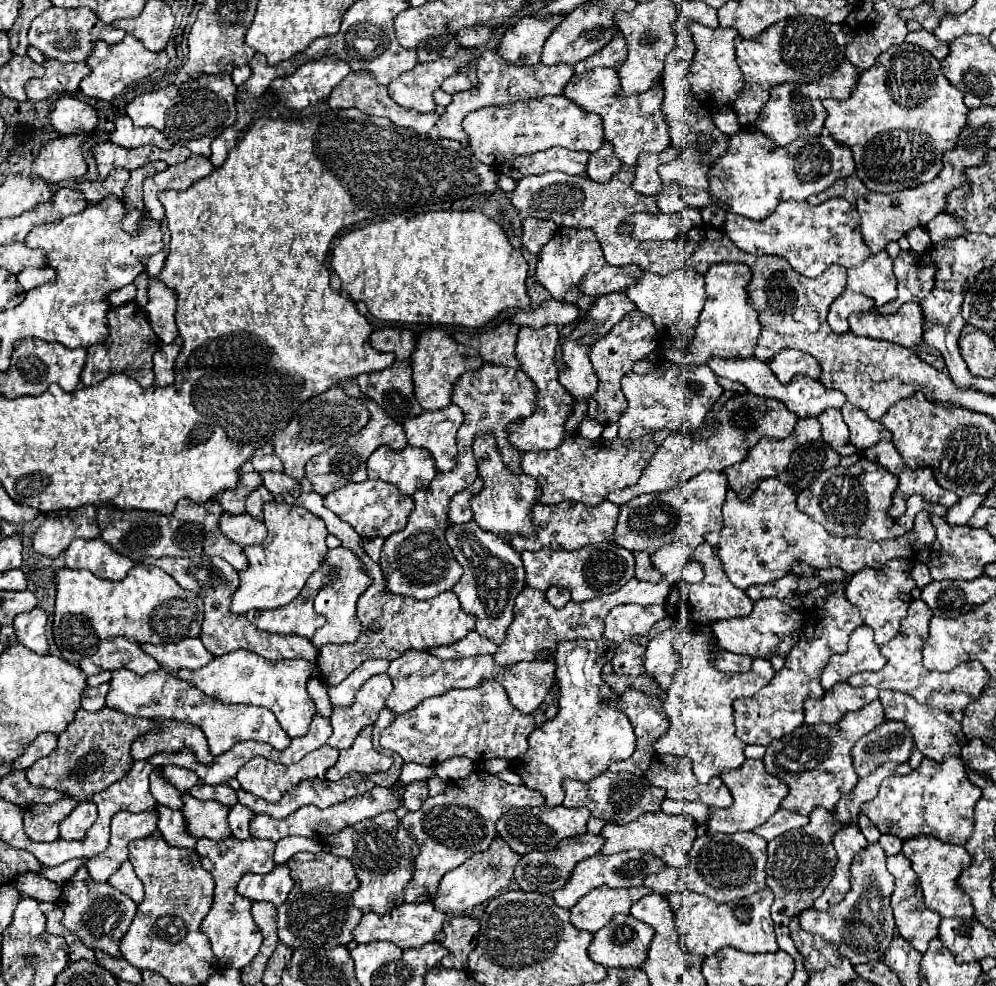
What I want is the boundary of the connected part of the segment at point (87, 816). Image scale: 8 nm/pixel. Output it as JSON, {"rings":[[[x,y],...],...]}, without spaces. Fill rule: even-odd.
{"rings":[[[84,801],[68,817],[60,821],[60,837],[82,839],[94,821],[96,821],[96,805],[92,801]]]}

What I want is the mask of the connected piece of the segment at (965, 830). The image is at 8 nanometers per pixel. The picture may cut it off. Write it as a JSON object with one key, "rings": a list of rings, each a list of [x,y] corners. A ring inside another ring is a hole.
{"rings":[[[946,755],[942,763],[924,757],[910,775],[884,779],[878,797],[864,803],[862,813],[880,829],[880,833],[890,833],[900,839],[910,839],[910,835],[932,835],[946,843],[966,845],[972,835],[972,813],[978,799],[980,789],[970,783],[960,757]]]}

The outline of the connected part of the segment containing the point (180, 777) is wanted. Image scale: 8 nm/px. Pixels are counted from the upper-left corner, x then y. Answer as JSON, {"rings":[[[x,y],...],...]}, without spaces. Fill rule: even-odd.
{"rings":[[[164,765],[162,767],[162,775],[182,793],[188,793],[192,787],[200,785],[198,775],[194,775],[194,771],[184,769],[184,767],[176,767],[176,765]]]}

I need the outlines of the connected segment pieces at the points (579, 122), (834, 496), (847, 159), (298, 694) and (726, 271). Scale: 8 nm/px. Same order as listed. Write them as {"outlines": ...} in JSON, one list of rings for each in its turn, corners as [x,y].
{"outlines":[[[[564,95],[532,99],[530,103],[484,107],[464,117],[462,129],[468,135],[474,157],[490,167],[496,167],[498,163],[502,163],[504,159],[512,159],[514,155],[530,155],[534,151],[546,151],[550,147],[594,153],[604,143],[602,119],[594,113],[582,111]]],[[[860,459],[852,467],[834,467],[830,471],[824,471],[806,491],[798,493],[798,509],[806,513],[810,519],[818,521],[830,535],[836,537],[862,537],[868,541],[884,541],[884,539],[896,539],[904,535],[906,531],[912,531],[914,517],[920,511],[930,511],[934,515],[946,517],[948,507],[940,503],[928,503],[920,495],[912,495],[906,504],[906,513],[898,519],[892,519],[888,515],[888,509],[892,505],[892,493],[898,485],[898,479],[888,473],[886,469],[876,467],[868,459]]],[[[744,127],[740,133],[730,137],[730,147],[728,147],[724,159],[718,159],[714,163],[714,167],[710,169],[710,175],[708,175],[710,193],[714,193],[714,197],[720,201],[720,207],[716,207],[716,205],[704,207],[702,219],[704,219],[704,223],[720,227],[724,221],[724,215],[726,215],[722,205],[730,205],[730,211],[736,215],[744,215],[750,219],[762,219],[762,217],[770,215],[780,201],[786,201],[786,199],[806,201],[810,195],[828,189],[836,179],[846,179],[852,173],[854,173],[854,159],[852,159],[850,147],[838,143],[832,135],[822,133],[818,137],[798,139],[798,141],[790,143],[788,147],[772,149],[772,143],[760,131],[756,131],[754,127]]],[[[232,651],[222,657],[214,657],[206,667],[200,669],[180,669],[174,675],[178,679],[184,679],[192,683],[196,689],[206,693],[212,699],[224,701],[224,703],[246,703],[246,705],[258,705],[270,709],[280,727],[290,735],[306,735],[312,715],[316,713],[316,707],[306,693],[306,681],[310,673],[314,671],[314,663],[306,659],[282,659],[280,663],[262,659],[260,655],[252,651]]],[[[718,263],[712,265],[704,277],[706,285],[706,305],[700,313],[696,337],[686,343],[686,351],[682,349],[656,349],[652,359],[640,359],[634,363],[634,373],[650,373],[658,367],[660,361],[676,363],[676,365],[708,365],[710,359],[748,359],[754,357],[754,347],[760,335],[760,323],[756,311],[746,303],[744,287],[750,281],[750,269],[742,263]]]]}

